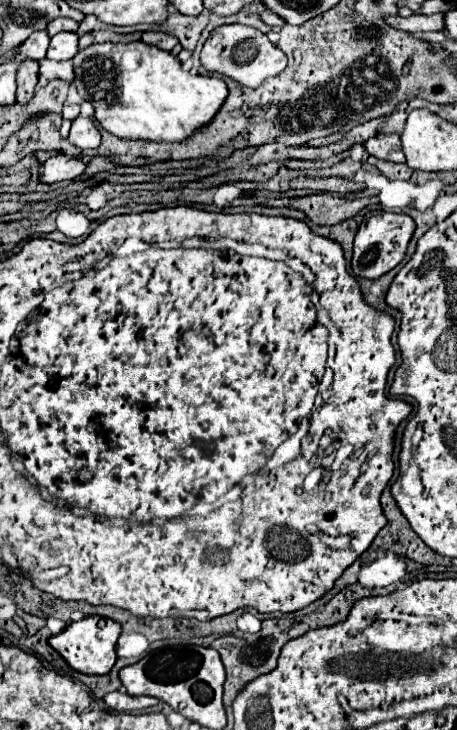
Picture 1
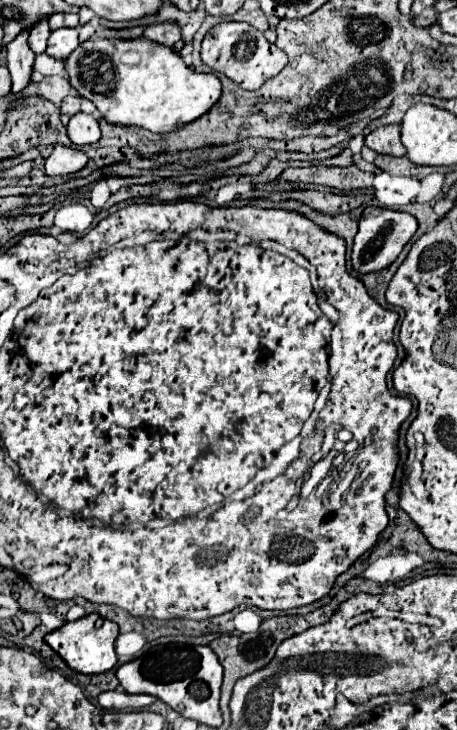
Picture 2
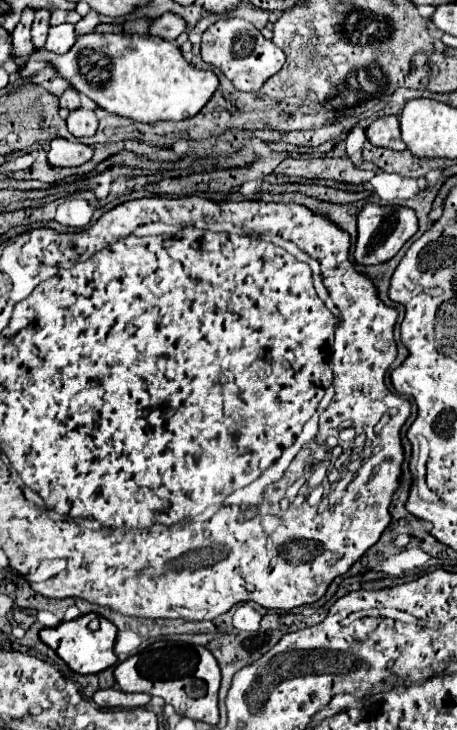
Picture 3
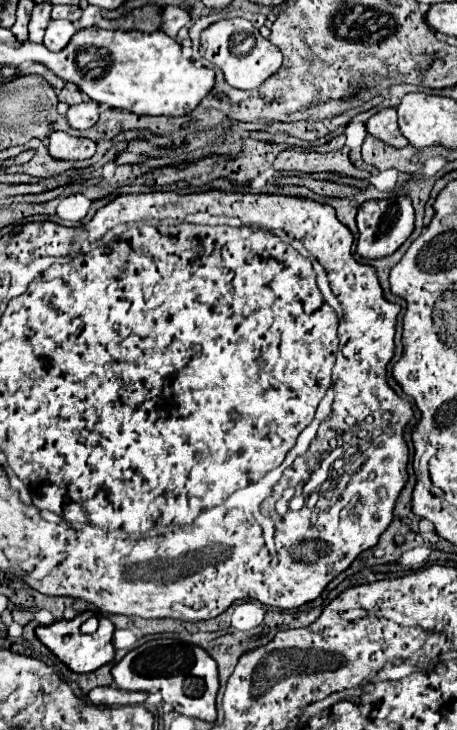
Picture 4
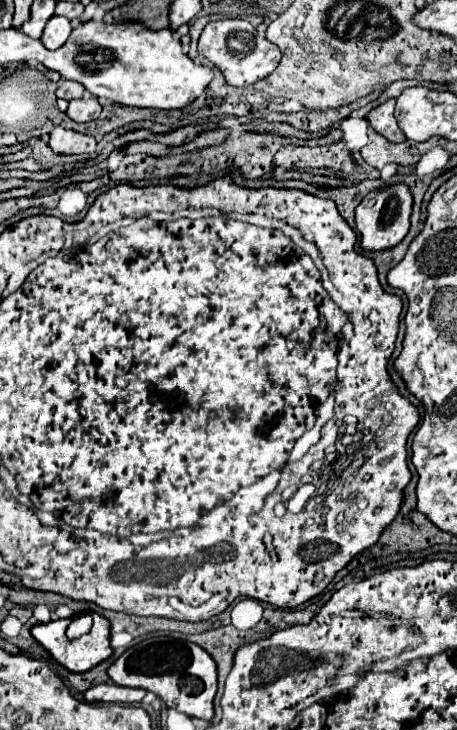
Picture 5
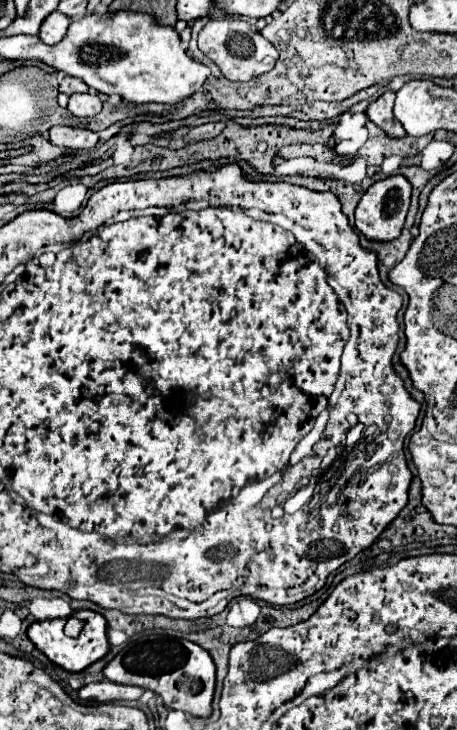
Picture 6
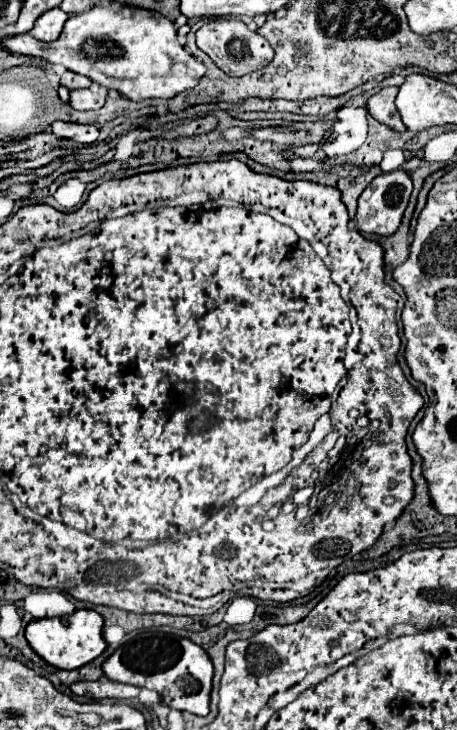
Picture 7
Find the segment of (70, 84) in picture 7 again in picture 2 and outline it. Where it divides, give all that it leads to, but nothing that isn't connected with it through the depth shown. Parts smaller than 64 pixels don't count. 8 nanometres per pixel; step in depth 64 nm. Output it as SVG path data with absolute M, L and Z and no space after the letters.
M66 96L64 102L62 102L62 114L68 114L68 116L74 116L80 112L80 98L72 98L72 96Z

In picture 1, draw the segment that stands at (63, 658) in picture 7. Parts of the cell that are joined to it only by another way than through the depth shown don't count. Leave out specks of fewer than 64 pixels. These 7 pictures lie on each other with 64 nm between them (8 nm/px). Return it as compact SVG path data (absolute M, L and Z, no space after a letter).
M86 616L66 626L58 636L50 638L50 646L68 662L70 668L82 674L108 674L116 662L116 640L122 628L114 620L106 620L104 626L98 626L98 622L100 616Z

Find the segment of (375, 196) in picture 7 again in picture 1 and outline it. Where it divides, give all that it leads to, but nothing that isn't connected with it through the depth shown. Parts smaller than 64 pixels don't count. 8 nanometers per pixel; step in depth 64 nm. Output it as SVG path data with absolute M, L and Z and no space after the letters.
M374 210L368 212L356 238L354 238L354 256L352 256L352 272L356 276L376 280L396 268L408 250L408 242L414 234L414 220L406 214L392 214L384 210Z

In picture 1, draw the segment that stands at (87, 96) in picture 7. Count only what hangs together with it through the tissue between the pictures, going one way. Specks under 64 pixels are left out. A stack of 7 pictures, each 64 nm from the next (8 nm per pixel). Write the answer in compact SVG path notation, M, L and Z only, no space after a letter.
M78 116L72 122L68 142L82 148L82 150L94 150L100 146L100 132L96 130L96 124L90 118Z

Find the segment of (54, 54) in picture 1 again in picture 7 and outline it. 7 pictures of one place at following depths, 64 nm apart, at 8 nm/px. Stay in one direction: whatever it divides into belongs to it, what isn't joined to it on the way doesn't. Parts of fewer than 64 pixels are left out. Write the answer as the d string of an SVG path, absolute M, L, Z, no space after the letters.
M52 8L52 10L44 12L44 14L36 20L36 24L34 24L34 28L30 30L30 34L32 34L34 38L42 40L42 42L54 42L54 40L60 36L60 32L62 32L66 20L68 20L68 14L66 14L66 12L62 12L60 8Z

